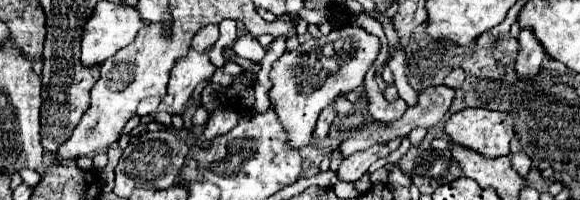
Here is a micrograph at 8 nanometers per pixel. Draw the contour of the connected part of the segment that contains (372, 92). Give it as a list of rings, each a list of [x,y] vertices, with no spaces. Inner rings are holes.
[[[367,73],[367,101],[361,105],[363,111],[367,111],[375,121],[379,123],[389,123],[389,121],[397,121],[405,111],[407,105],[405,101],[395,101],[395,103],[385,103],[383,93],[375,81],[375,73]]]

